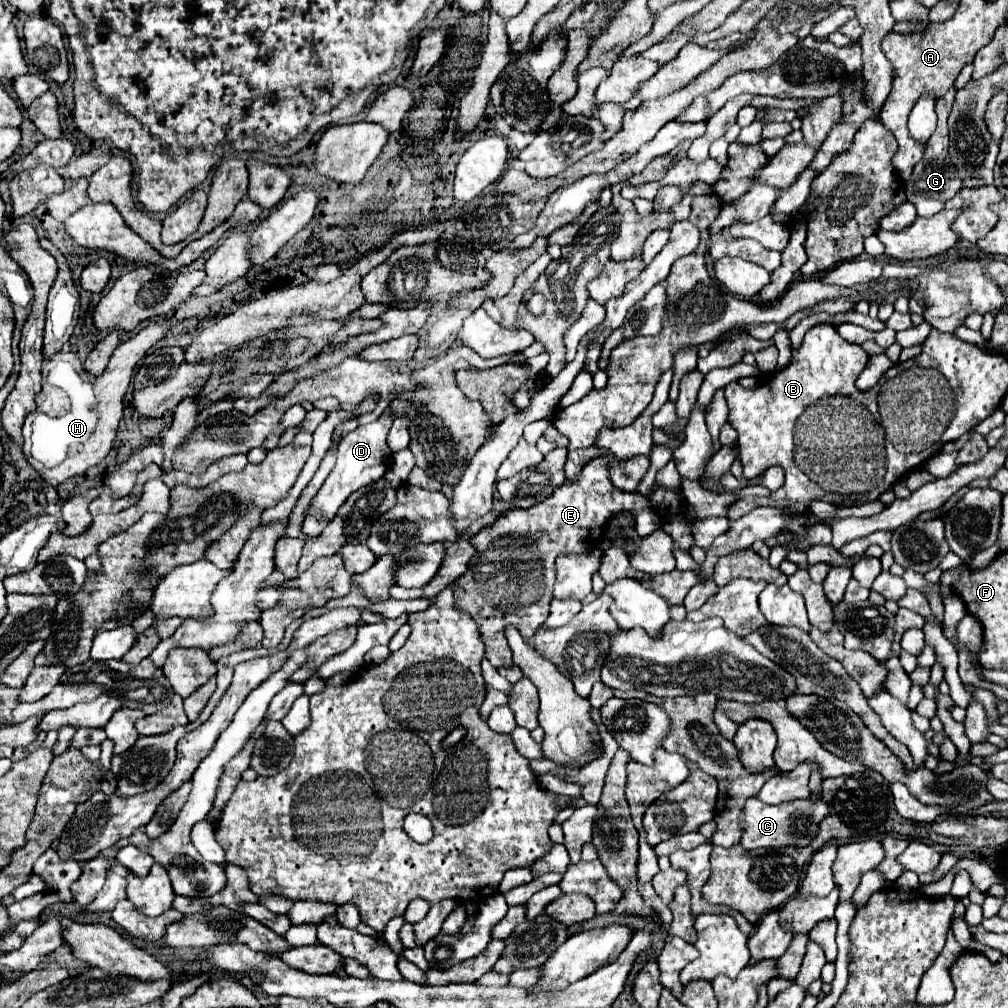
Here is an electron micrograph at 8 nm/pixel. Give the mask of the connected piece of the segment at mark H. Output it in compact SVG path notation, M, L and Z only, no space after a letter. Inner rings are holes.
M170 321L150 323L124 345L120 345L110 361L108 369L100 377L92 377L84 371L82 361L72 351L58 351L42 363L42 391L36 395L36 411L24 421L24 455L28 463L40 471L42 479L50 485L60 485L68 477L84 475L88 467L98 465L116 437L118 423L122 419L122 397L128 391L132 371L136 363L148 353L148 349L164 339L172 329ZM36 417L46 417L46 423L36 423Z

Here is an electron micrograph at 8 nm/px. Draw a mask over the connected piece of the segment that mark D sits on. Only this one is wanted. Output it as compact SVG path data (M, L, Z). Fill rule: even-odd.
M382 413L378 421L370 423L370 425L358 425L358 429L346 433L338 445L338 459L336 465L332 469L332 473L328 475L328 479L324 481L324 485L320 487L318 495L314 497L308 515L304 519L302 525L302 535L310 537L310 535L318 535L322 533L322 529L328 525L328 521L336 515L336 511L342 507L342 503L360 487L368 487L368 483L376 483L376 479L380 479L390 463L392 463L392 451L388 449L386 443L386 435L388 429L392 425L392 417L388 413Z

